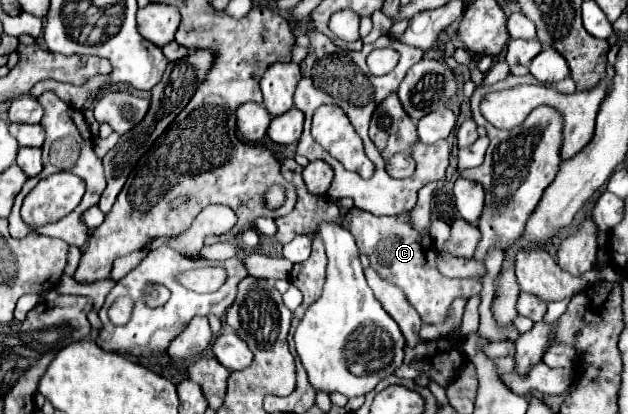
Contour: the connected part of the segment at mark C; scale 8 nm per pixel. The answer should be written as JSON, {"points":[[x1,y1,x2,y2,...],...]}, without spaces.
{"points":[[350,209,342,223,354,235,360,253,366,253,370,265,380,275,384,275,386,281,396,283,422,317,448,317,448,309,454,297,470,297,482,291,480,281,448,279,438,273,434,243,428,235,420,235,408,225,408,213,398,217,376,217,360,209]]}

